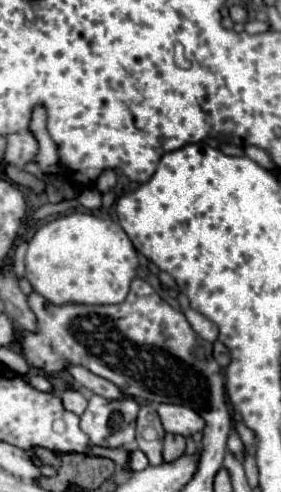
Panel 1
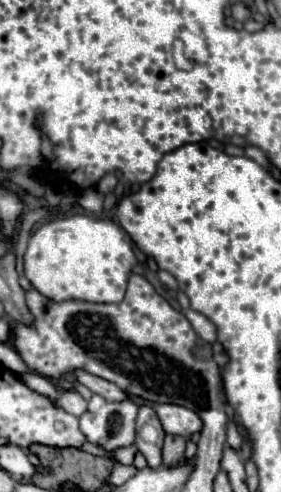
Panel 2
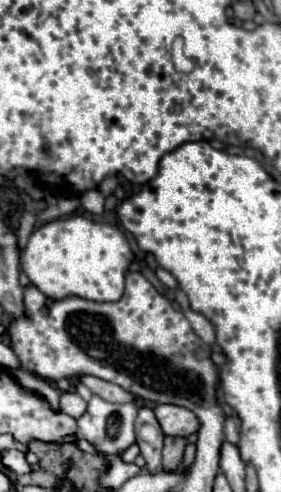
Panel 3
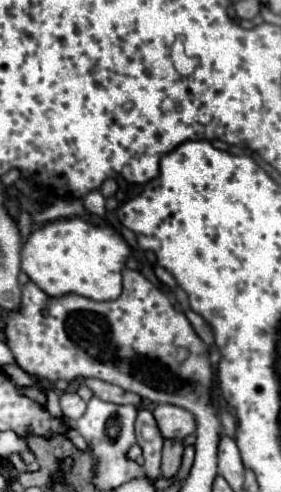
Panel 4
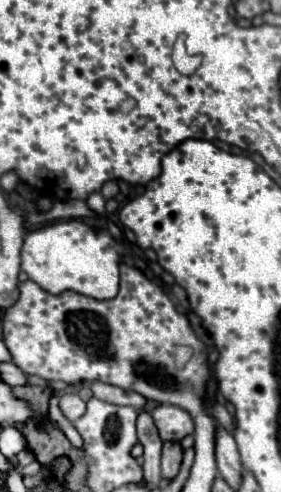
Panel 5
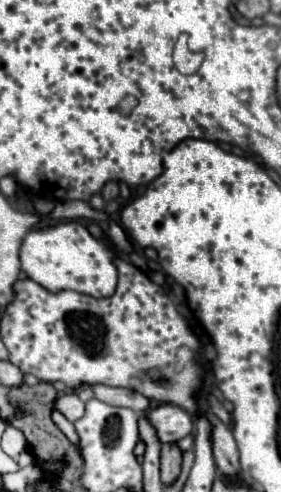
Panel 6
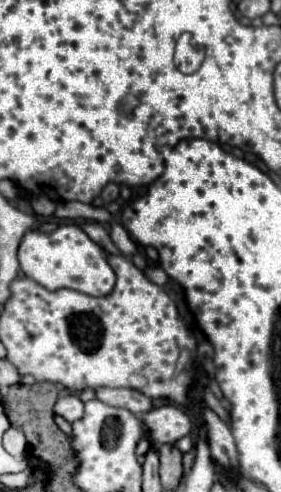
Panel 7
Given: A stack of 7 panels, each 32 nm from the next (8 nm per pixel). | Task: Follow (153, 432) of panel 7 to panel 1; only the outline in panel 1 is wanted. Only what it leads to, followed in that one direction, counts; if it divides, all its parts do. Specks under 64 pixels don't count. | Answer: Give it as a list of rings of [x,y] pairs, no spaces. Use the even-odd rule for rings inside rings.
[[[160,404],[156,410],[164,430],[170,434],[180,434],[188,438],[204,428],[204,420],[200,420],[200,416],[192,408],[178,406],[178,404]]]

